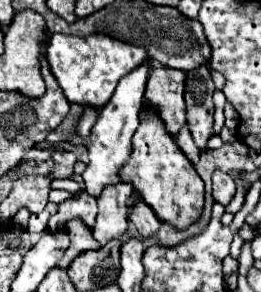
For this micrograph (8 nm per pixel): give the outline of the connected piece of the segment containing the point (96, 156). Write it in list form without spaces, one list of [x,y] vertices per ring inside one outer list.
[[[146,63],[146,65],[140,65],[138,69],[134,69],[134,73],[128,73],[126,77],[122,77],[114,95],[112,95],[112,99],[100,111],[98,121],[92,127],[90,135],[88,137],[75,135],[70,138],[70,143],[84,145],[90,153],[90,163],[88,163],[86,171],[82,173],[82,179],[86,183],[86,193],[92,195],[92,197],[100,197],[100,193],[106,185],[122,183],[120,169],[124,167],[124,163],[130,159],[130,153],[132,153],[132,135],[138,127],[138,113],[142,111],[148,69],[150,67]]]

